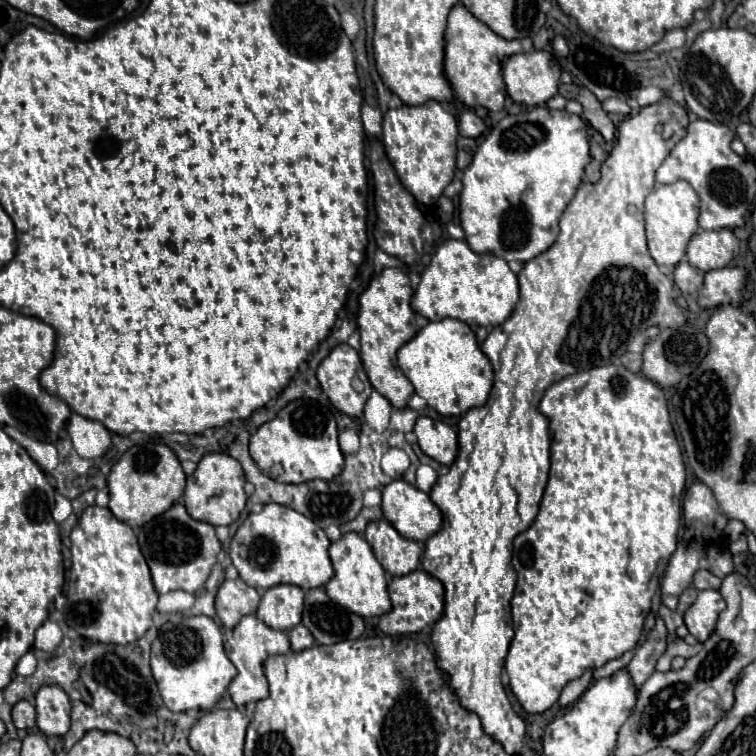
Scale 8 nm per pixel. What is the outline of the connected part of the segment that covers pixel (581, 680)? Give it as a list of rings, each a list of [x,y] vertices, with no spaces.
[[[585,670],[583,676],[571,680],[571,682],[565,686],[565,690],[563,690],[561,698],[559,698],[559,704],[561,704],[563,708],[569,706],[569,704],[573,704],[573,702],[587,690],[587,686],[589,686],[591,682],[593,682],[593,670]]]

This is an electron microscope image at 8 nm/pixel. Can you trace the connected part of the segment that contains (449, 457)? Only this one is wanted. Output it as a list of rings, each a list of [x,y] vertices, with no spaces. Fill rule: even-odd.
[[[419,416],[413,432],[421,450],[433,460],[449,466],[457,454],[457,432],[441,420],[431,420],[429,416]]]

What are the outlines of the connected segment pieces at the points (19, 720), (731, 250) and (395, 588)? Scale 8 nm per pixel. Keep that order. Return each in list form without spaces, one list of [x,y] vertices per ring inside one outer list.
[[[27,700],[17,702],[13,706],[13,722],[17,728],[33,728],[35,726],[35,708]]]
[[[701,230],[687,246],[687,260],[691,266],[709,272],[725,268],[739,254],[739,240],[733,230]]]
[[[415,570],[407,576],[393,578],[389,584],[389,596],[391,596],[393,608],[391,612],[379,618],[379,630],[389,636],[419,632],[425,626],[431,626],[433,622],[437,622],[439,616],[443,614],[443,584],[431,574],[427,572],[423,574],[423,570]]]

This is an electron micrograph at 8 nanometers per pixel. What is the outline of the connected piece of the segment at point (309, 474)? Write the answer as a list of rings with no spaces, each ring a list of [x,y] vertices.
[[[293,400],[279,414],[261,424],[249,440],[249,452],[257,466],[273,480],[301,484],[307,480],[331,480],[343,468],[343,454],[337,444],[337,424],[329,406],[317,400]]]

